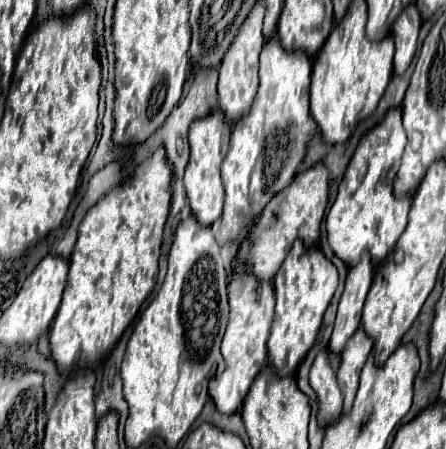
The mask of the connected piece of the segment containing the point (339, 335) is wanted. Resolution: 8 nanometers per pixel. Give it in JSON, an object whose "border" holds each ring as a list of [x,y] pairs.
{"border":[[[361,254],[361,262],[353,268],[349,268],[345,278],[345,290],[339,300],[335,328],[331,334],[329,350],[339,354],[345,346],[345,342],[355,334],[355,330],[361,324],[361,308],[365,302],[365,296],[371,288],[373,278],[373,266],[369,254]]]}

